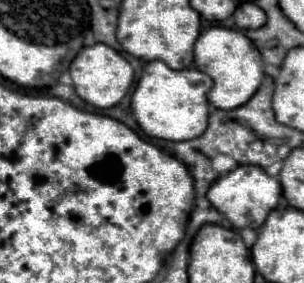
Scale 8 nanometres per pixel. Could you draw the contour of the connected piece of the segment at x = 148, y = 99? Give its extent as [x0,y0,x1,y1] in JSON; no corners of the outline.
[132,61,212,141]

